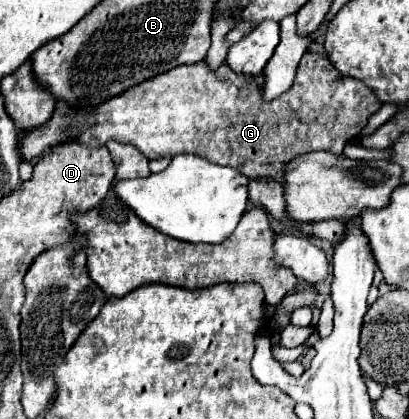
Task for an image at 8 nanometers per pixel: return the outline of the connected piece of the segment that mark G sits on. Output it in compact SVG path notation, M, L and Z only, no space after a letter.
M306 52L302 56L294 86L290 88L290 92L278 96L272 102L262 102L262 86L258 76L246 78L244 74L236 74L226 62L218 70L210 70L206 60L202 60L194 66L176 66L166 74L158 74L158 78L140 82L138 86L132 86L130 90L102 102L96 108L74 110L64 102L56 102L54 116L46 126L24 132L20 136L20 154L22 158L32 160L46 154L54 144L60 142L78 140L86 146L104 146L112 138L136 146L150 160L190 152L206 158L212 164L238 168L238 172L246 174L246 178L270 176L280 182L282 170L278 170L278 166L284 166L284 162L290 162L292 158L314 150L340 154L342 146L348 140L356 138L358 132L364 130L364 126L368 124L368 118L380 108L382 102L378 102L376 94L372 94L362 80L342 76L330 62L330 58L318 52Z

